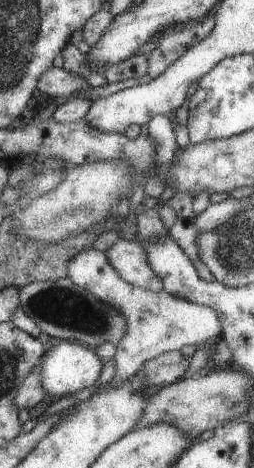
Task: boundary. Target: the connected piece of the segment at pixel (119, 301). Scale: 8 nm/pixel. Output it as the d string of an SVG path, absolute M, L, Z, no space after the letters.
M85 249L69 263L69 278L93 295L97 295L97 299L121 311L123 319L127 319L128 329L124 338L115 346L115 354L112 357L115 373L107 383L109 387L115 387L117 383L129 379L137 372L143 361L148 361L159 353L179 350L188 344L203 344L211 337L222 335L219 315L213 309L178 296L171 297L164 290L153 293L121 281L107 261L106 253L97 249Z

